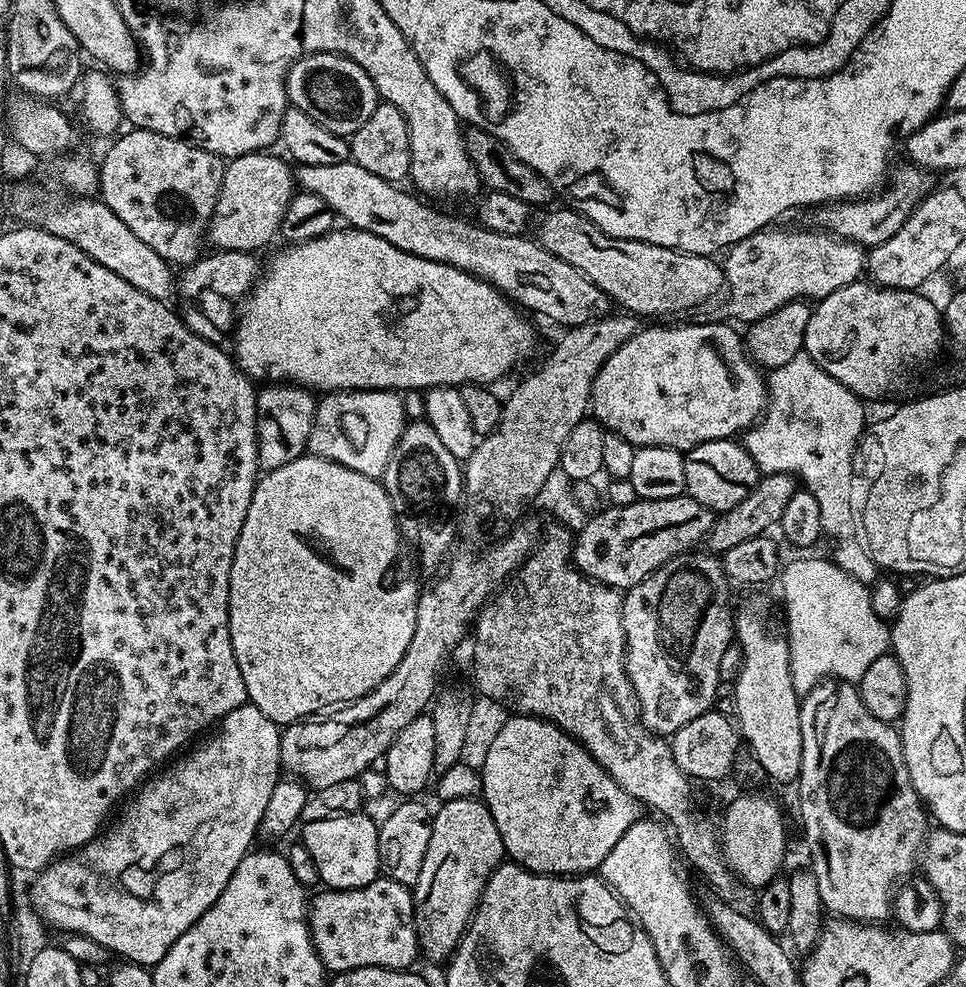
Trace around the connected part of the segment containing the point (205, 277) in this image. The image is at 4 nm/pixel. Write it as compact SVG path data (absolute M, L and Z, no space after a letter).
M212 250L201 255L200 259L179 273L175 281L175 291L180 298L179 311L182 313L184 325L203 340L212 344L220 344L220 335L231 329L234 324L234 313L244 297L252 291L258 279L257 257L250 252L225 252Z

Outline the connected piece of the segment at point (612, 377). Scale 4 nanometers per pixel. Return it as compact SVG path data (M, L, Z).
M684 324L681 328L641 327L624 345L618 350L614 350L614 354L610 354L610 358L606 358L602 370L598 370L596 380L592 383L592 403L590 405L595 419L599 420L607 431L616 432L619 436L626 437L629 442L639 447L666 446L667 448L676 448L683 453L690 451L691 448L702 442L726 440L735 437L737 435L735 432L740 434L751 428L760 420L762 413L765 411L766 401L769 399L769 390L766 387L766 380L761 369L748 355L748 349L741 333L739 336L731 328L733 325L728 324Z

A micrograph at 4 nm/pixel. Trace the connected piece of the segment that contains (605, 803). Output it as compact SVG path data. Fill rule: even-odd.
M509 715L502 730L491 743L485 764L483 768L479 769L479 773L482 799L498 826L498 834L502 834L507 859L520 864L529 872L542 872L549 876L578 876L595 873L599 869L600 863L606 858L606 854L610 854L610 850L614 850L614 842L618 842L618 838L622 838L622 834L626 834L626 830L630 830L630 826L634 826L634 822L641 819L642 816L640 801L630 794L626 794L626 790L622 790L622 786L618 786L618 782L614 782L614 778L610 778L610 774L606 770L602 770L602 766L598 766L596 759L573 736L563 732L557 724L541 720L539 716Z

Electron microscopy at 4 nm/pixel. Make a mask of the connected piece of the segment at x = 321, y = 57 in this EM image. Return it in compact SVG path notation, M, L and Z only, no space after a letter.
M309 52L301 56L289 67L284 81L291 107L302 110L302 114L310 114L318 126L326 126L326 130L345 138L352 137L358 126L374 114L378 103L376 87L366 70L336 52Z

